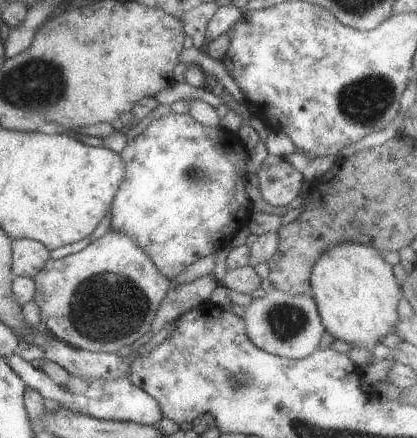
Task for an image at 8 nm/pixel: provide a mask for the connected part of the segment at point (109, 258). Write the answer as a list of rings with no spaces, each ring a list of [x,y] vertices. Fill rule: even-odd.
[[[111,228],[103,236],[89,242],[83,250],[59,260],[47,260],[32,280],[32,301],[39,307],[39,323],[64,344],[97,353],[115,353],[147,333],[161,300],[165,298],[165,292],[169,290],[169,281],[155,269],[137,242],[131,236]]]

